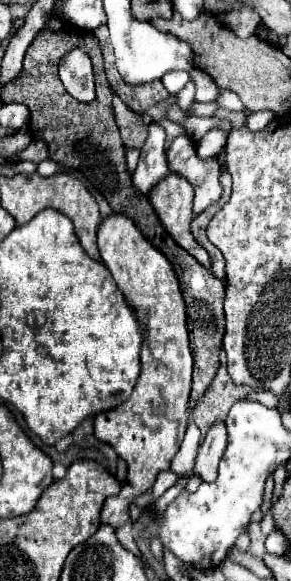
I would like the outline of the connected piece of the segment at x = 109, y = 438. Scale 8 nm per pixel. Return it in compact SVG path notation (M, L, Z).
M111 215L99 225L97 247L105 267L111 271L119 291L125 295L127 305L137 313L137 321L145 333L141 345L141 373L137 385L123 405L113 411L105 411L95 417L95 437L115 449L115 453L127 463L127 477L121 493L105 501L101 511L101 523L111 525L119 543L137 557L141 557L137 543L131 535L129 505L133 499L153 487L157 475L171 467L171 459L179 451L187 429L187 409L191 393L191 369L193 357L189 349L187 321L183 293L177 285L173 267L163 253L157 253L137 233L133 221L121 215Z

